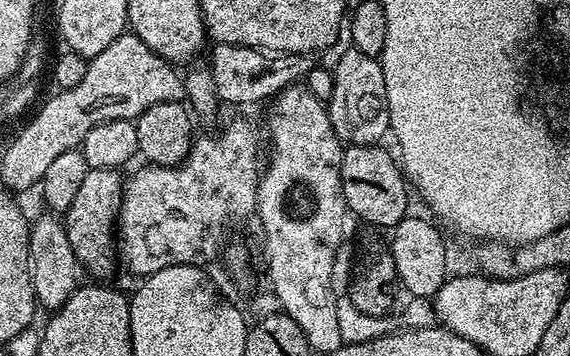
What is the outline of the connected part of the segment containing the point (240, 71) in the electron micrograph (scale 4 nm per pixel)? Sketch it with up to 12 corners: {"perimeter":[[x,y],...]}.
{"perimeter":[[217,43],[208,67],[223,103],[250,106],[298,84],[309,54]]}

